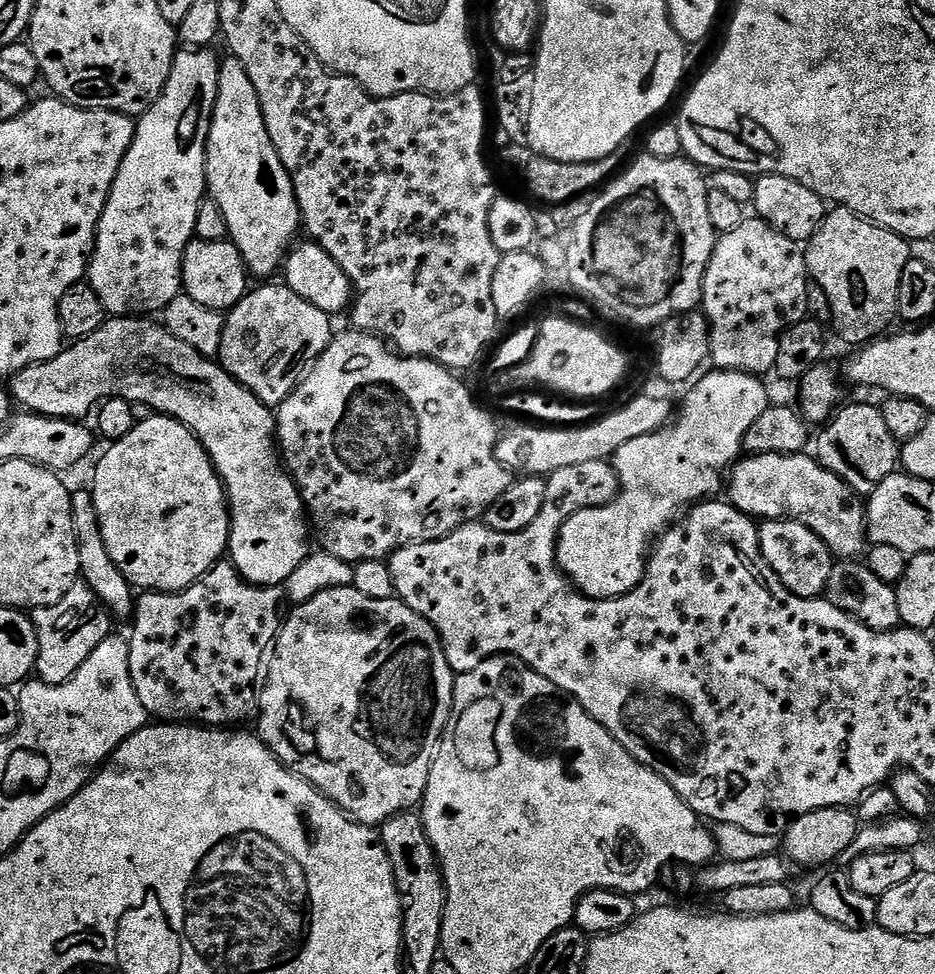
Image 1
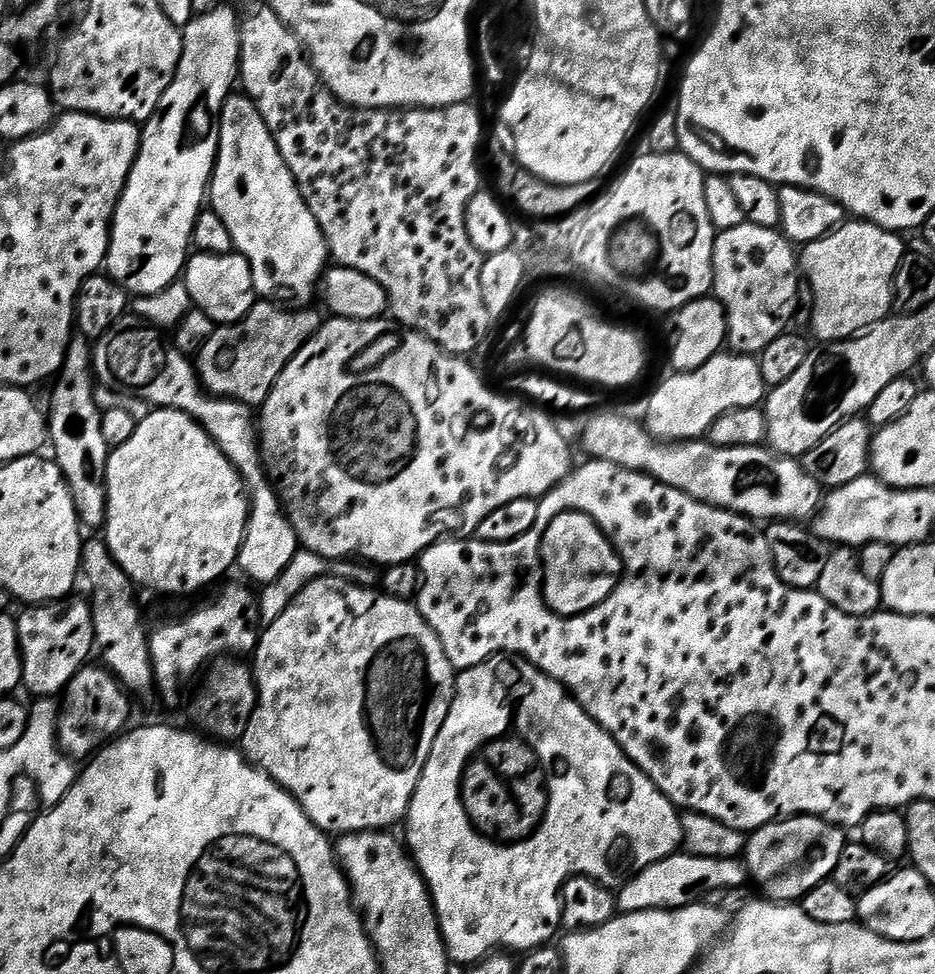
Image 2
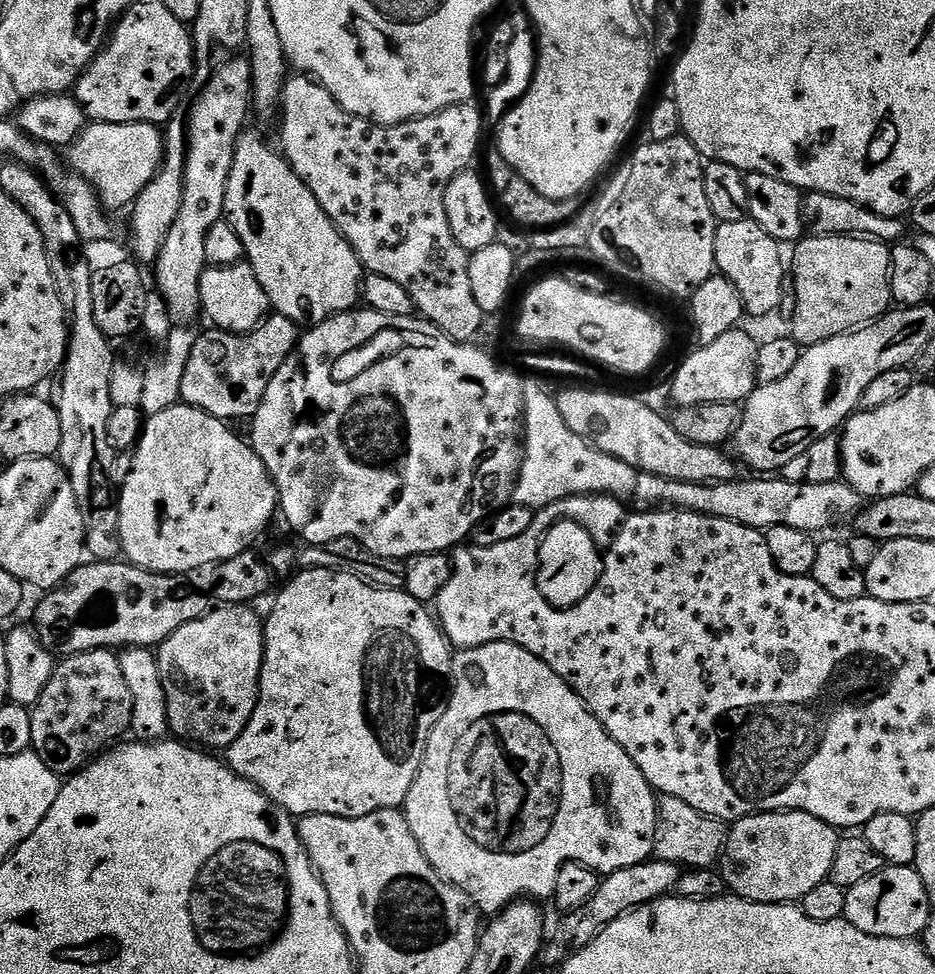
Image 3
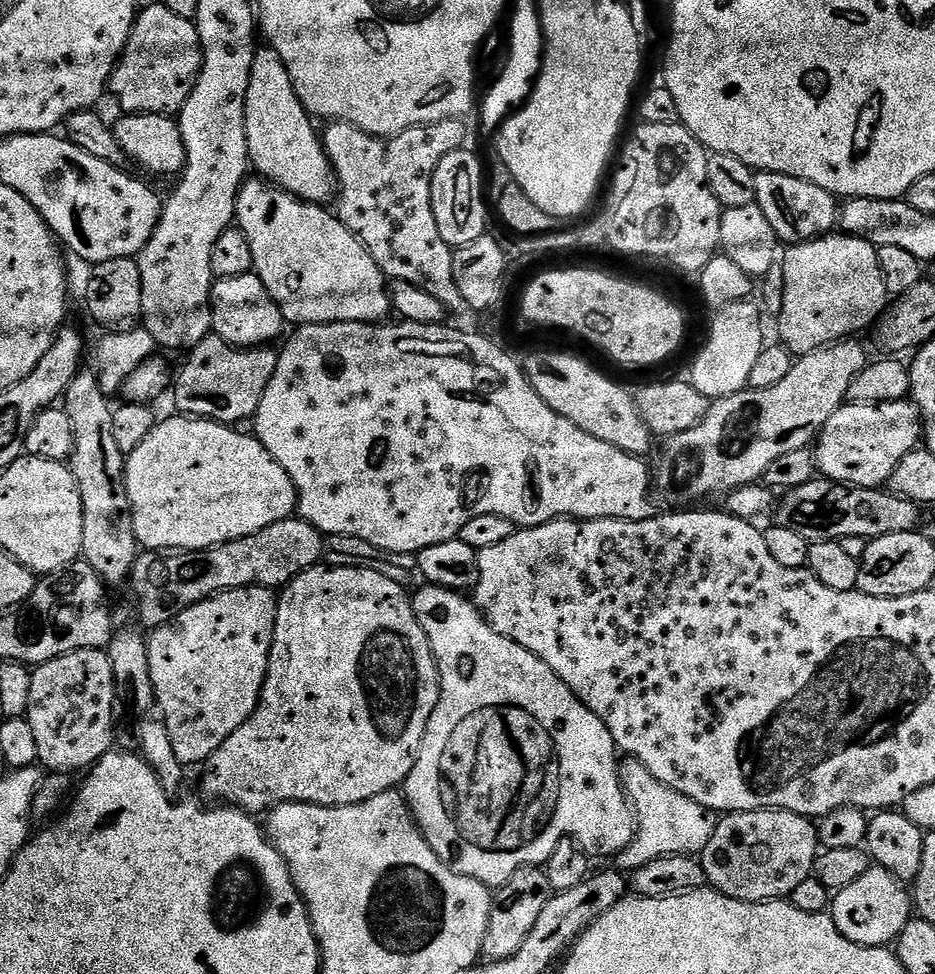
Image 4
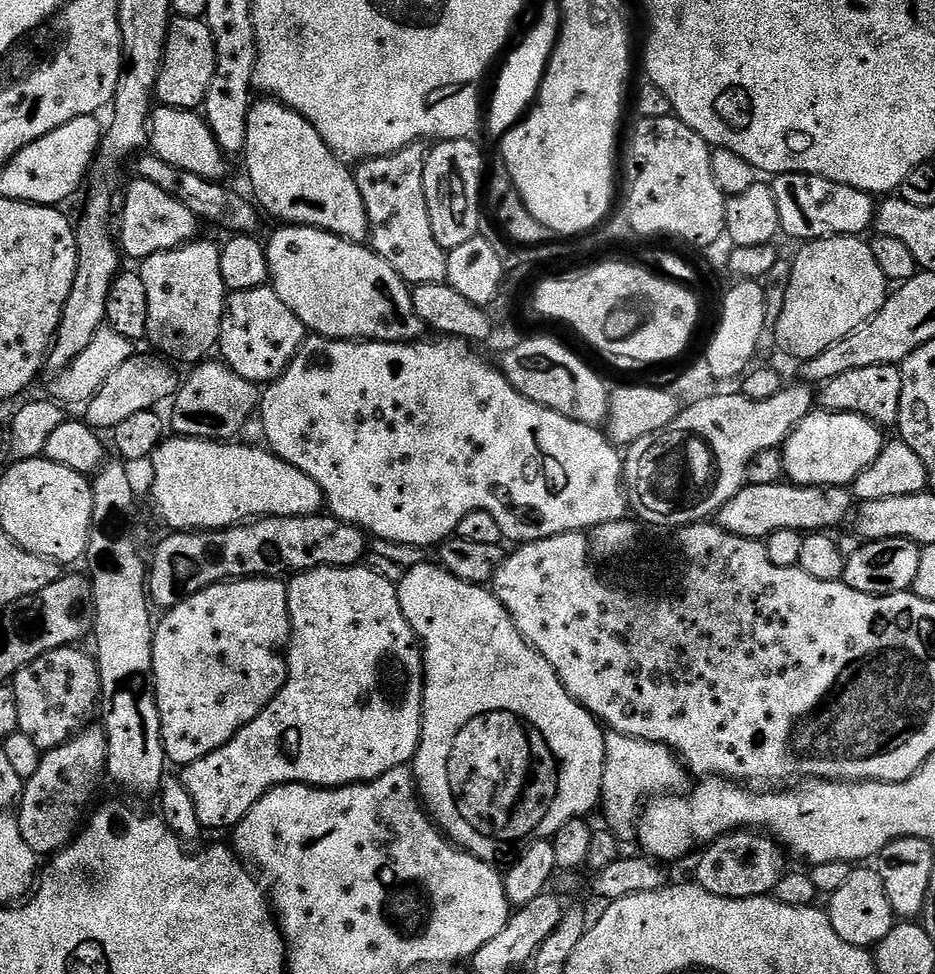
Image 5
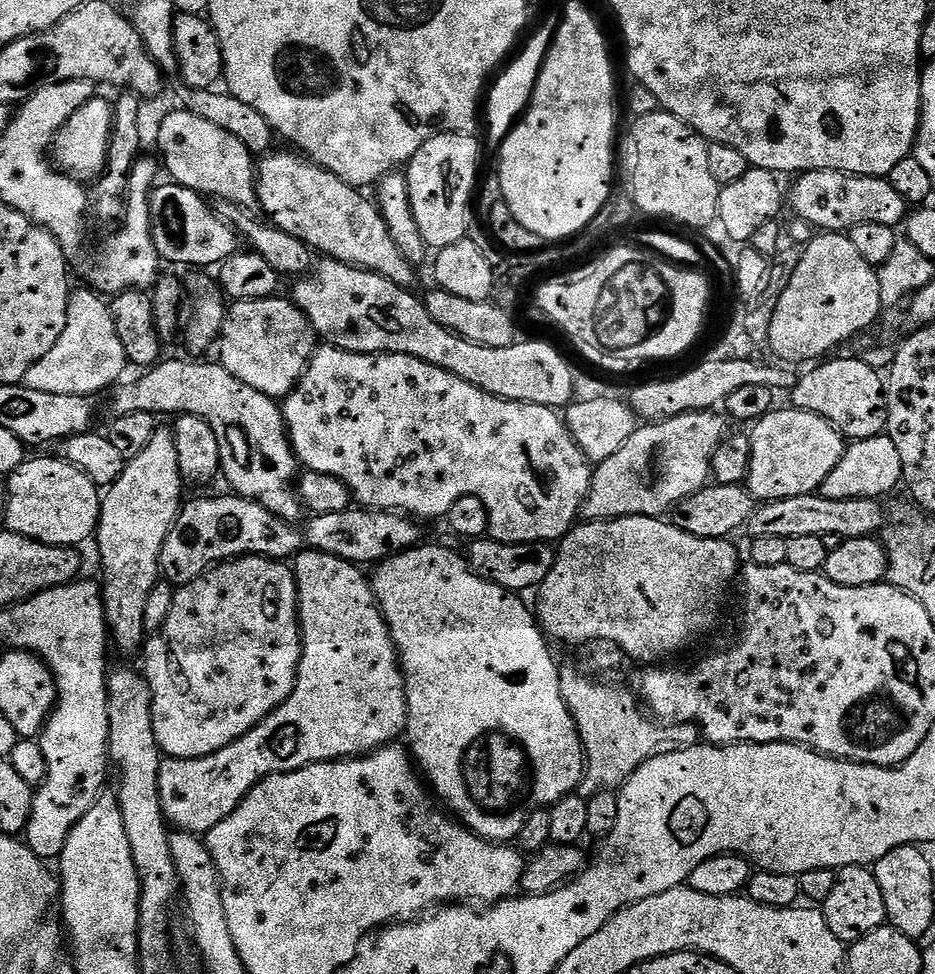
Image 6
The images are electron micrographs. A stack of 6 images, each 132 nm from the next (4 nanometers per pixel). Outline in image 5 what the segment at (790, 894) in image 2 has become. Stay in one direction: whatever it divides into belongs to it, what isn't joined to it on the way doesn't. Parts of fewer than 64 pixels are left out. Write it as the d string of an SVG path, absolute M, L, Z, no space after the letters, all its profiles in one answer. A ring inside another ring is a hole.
M737 830L713 840L699 853L694 880L710 894L727 900L768 896L775 893L776 883L786 871L783 855L781 845L771 836L756 830Z

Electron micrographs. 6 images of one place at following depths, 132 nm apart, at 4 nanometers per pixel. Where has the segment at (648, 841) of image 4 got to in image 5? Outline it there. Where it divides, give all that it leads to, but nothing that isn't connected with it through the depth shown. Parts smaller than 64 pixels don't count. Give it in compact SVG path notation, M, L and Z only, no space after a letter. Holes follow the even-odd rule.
M609 731L604 738L604 773L599 803L602 812L604 808L604 820L608 823L605 825L611 831L623 834L628 823L637 819L643 796L652 798L657 794L683 789L680 787L684 784L684 776L686 772L677 753L665 744L646 742L642 738L627 736L625 732Z

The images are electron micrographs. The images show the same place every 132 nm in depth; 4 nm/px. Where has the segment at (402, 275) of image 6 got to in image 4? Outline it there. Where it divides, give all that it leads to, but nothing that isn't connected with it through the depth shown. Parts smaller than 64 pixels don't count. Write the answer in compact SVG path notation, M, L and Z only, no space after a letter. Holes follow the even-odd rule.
M257 47L254 54L244 117L248 162L257 177L306 205L324 206L333 199L336 174L324 153L321 133L302 106L282 58L270 47Z

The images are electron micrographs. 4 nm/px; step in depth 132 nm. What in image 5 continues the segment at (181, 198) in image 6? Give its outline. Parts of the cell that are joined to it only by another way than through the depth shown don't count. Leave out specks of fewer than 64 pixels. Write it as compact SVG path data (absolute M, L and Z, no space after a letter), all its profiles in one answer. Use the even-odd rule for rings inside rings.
M136 178L133 181L124 196L124 209L118 212L118 247L127 259L129 256L135 262L143 262L154 254L174 250L197 239L197 218L178 198L166 194L166 190L158 190L149 180Z

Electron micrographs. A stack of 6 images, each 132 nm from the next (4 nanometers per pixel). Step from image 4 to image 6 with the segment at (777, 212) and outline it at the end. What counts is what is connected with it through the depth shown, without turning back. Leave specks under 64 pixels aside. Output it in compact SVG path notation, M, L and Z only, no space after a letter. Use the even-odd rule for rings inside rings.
M818 170L817 172L802 172L795 177L792 184L792 192L787 193L786 200L792 204L791 215L798 220L804 220L812 225L813 229L823 230L828 234L844 234L854 226L862 226L862 222L878 222L878 226L890 226L896 228L905 223L910 212L908 205L890 186L890 182L883 176L851 176L845 172L835 172L834 170Z

